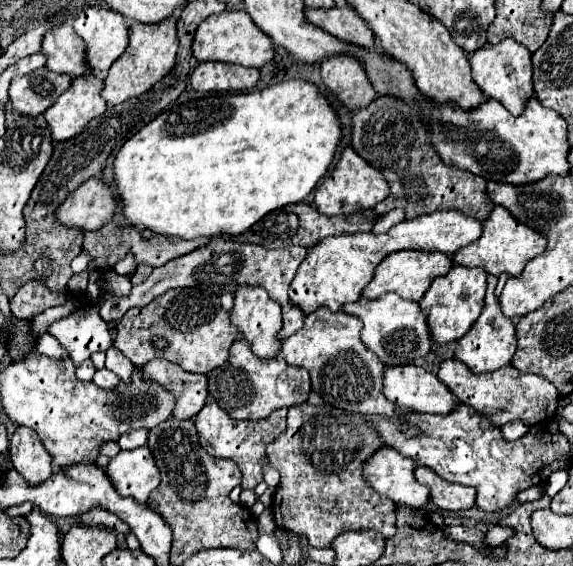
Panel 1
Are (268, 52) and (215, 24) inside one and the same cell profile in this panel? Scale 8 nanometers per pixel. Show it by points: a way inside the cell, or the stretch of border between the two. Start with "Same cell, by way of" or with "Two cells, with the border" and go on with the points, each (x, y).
Same cell, by way of (255, 57), (247, 51), (230, 31)

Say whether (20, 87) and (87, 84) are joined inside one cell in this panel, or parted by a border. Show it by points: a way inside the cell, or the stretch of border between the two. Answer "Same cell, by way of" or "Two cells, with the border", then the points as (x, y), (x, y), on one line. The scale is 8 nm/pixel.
Two cells, with the border (44, 114), (58, 100), (58, 97), (60, 97), (60, 95), (64, 91), (66, 91), (66, 89), (70, 88), (73, 78)

